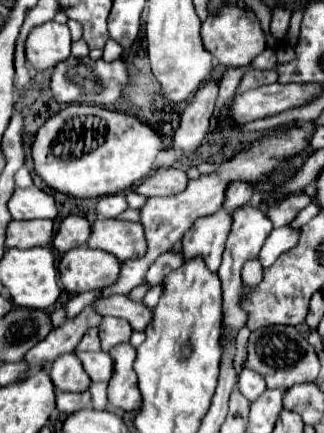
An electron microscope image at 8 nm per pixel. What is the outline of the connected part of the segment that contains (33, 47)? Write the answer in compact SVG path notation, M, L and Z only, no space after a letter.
M46 22L36 26L26 40L26 62L44 72L70 56L70 30L66 24Z

